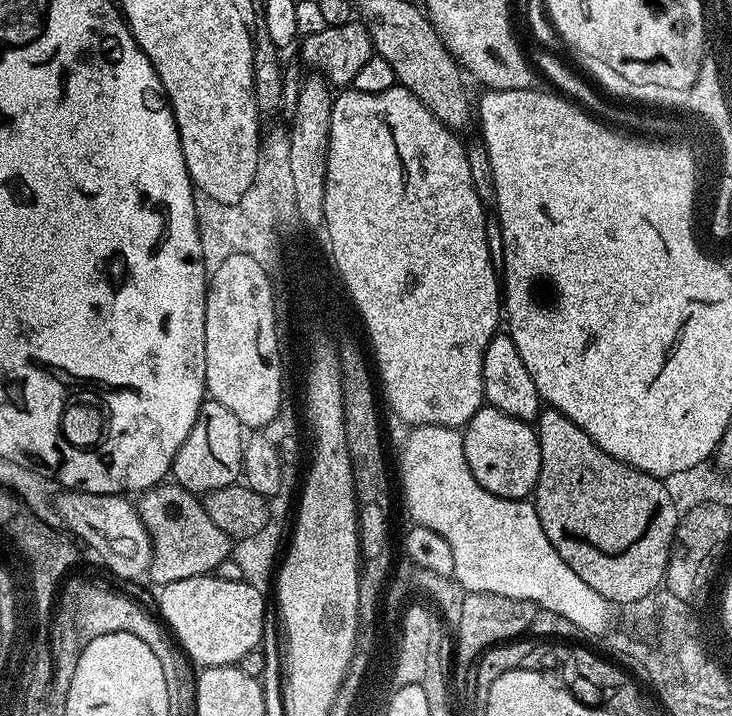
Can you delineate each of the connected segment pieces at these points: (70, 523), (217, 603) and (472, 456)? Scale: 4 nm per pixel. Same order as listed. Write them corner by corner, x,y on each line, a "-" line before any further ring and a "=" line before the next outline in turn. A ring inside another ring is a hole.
71,490
59,494
61,496
57,495
54,500
55,511
60,511
59,523
81,545
89,544
114,575
124,580
136,580
149,571
152,564
152,538
137,511
137,505
131,499
120,494
107,496
=
209,574
170,582
159,591
159,615
193,665
200,664
201,669
236,666
242,654
250,654
250,650
261,647
266,596
244,580
223,580
220,574
=
485,406
468,419
462,431
466,466
470,466
470,474
474,474
477,482
490,490
490,494
498,498
522,500
535,493
542,466
542,450
536,429
529,421
519,420
502,410

